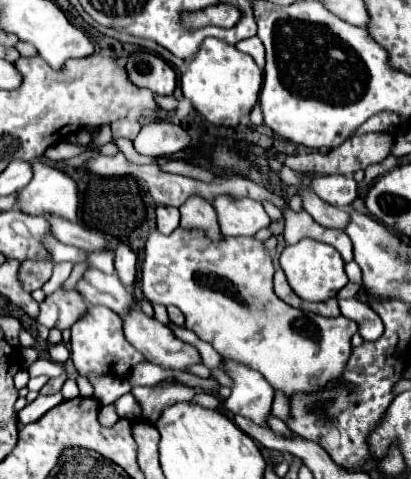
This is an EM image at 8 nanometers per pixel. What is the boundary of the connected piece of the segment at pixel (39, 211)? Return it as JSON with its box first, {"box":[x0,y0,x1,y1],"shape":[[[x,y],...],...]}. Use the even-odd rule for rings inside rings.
{"box":[17,159,79,221],"shape":[[[33,159],[31,167],[31,183],[17,193],[19,211],[27,215],[57,215],[67,221],[77,221],[79,193],[75,181],[39,159]]]}

